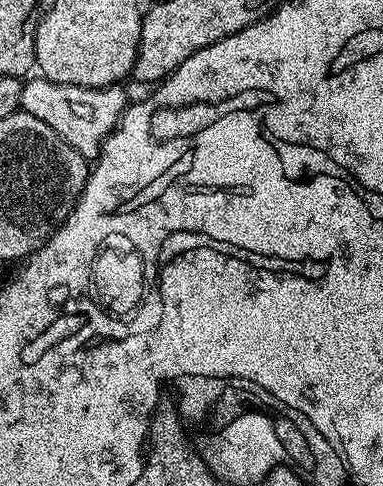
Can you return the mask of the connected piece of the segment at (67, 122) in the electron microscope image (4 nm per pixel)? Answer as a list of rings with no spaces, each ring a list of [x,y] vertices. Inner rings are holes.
[[[45,79],[37,80],[27,80],[23,84],[21,112],[36,115],[40,123],[48,123],[48,127],[52,127],[60,139],[80,151],[82,157],[97,158],[106,134],[114,130],[128,104],[123,86],[117,84],[107,85],[105,89],[89,89],[79,85],[61,85]]]

